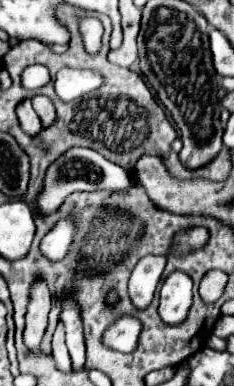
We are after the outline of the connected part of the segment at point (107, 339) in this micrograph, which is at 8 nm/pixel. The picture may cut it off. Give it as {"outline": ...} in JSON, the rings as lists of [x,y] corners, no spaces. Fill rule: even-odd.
{"outline":[[[125,314],[107,326],[107,330],[103,334],[103,344],[109,346],[111,350],[131,353],[137,348],[140,334],[141,322],[129,314]]]}

